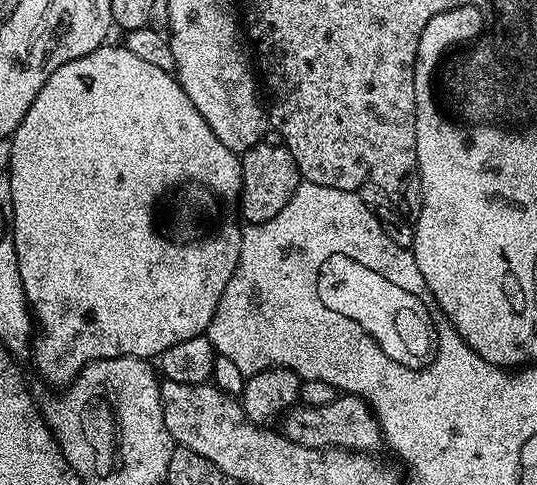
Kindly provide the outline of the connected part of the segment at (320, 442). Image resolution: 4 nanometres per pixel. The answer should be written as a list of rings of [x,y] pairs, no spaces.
[[[336,395],[329,406],[295,406],[282,417],[282,435],[306,448],[343,448],[346,452],[378,453],[384,447],[383,431],[374,412],[359,396]]]

